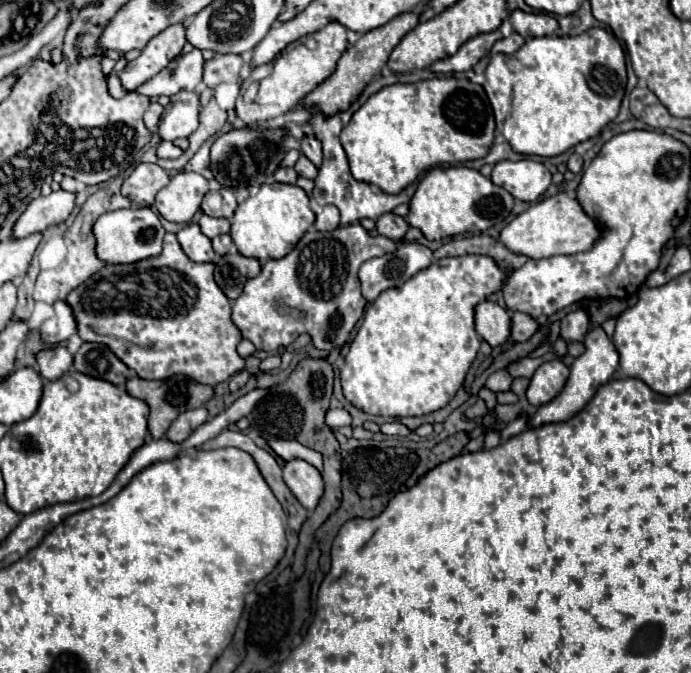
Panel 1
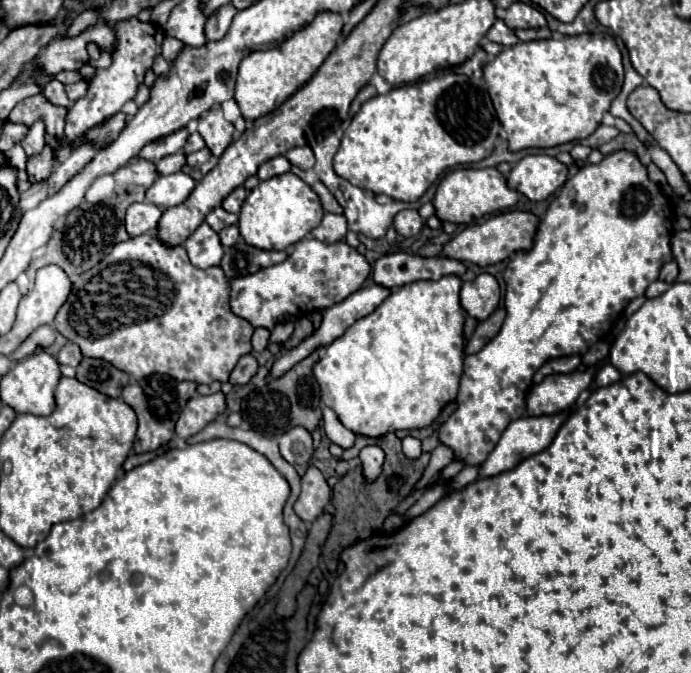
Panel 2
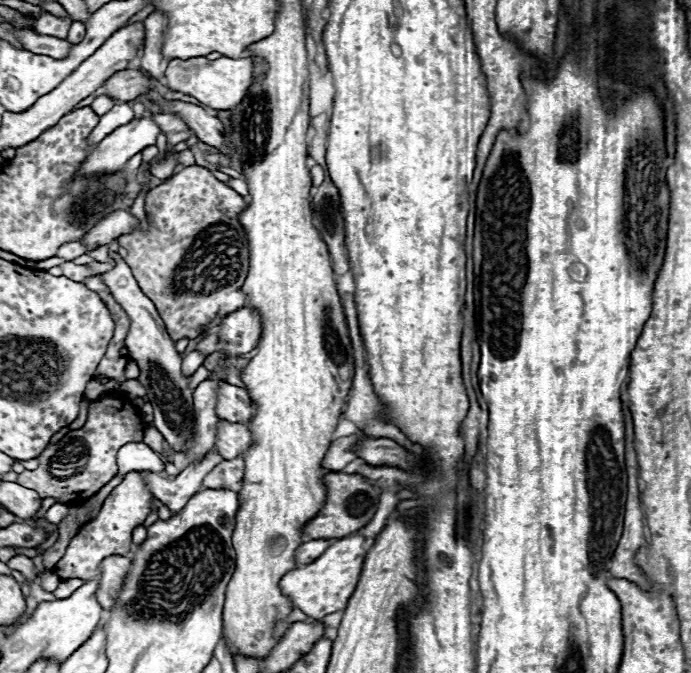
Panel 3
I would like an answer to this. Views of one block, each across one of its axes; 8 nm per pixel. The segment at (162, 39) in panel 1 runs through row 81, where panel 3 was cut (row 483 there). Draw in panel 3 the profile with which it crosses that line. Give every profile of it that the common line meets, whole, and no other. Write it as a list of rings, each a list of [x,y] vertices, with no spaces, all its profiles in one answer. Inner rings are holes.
[[[130,472],[124,476],[122,484],[118,484],[110,496],[104,500],[104,506],[96,520],[84,524],[78,534],[70,540],[66,554],[54,566],[54,574],[62,580],[80,578],[80,580],[94,580],[100,576],[100,562],[108,556],[126,556],[132,546],[132,530],[140,526],[148,514],[156,508],[156,498],[146,486],[146,476],[150,472]]]

